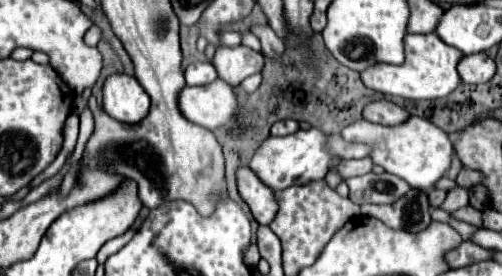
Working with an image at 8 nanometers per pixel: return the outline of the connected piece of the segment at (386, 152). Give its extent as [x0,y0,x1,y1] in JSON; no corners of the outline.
[341,117,455,191]

